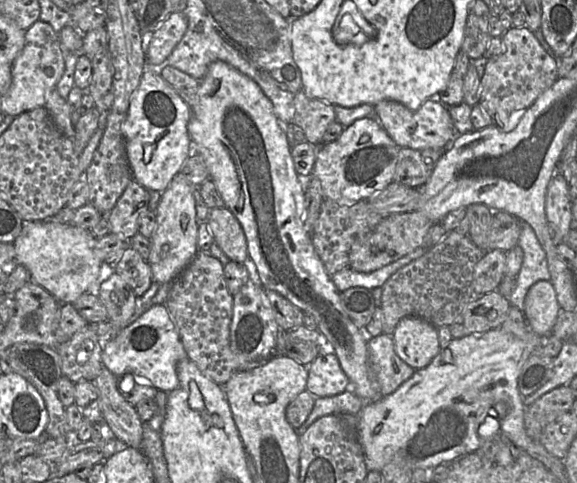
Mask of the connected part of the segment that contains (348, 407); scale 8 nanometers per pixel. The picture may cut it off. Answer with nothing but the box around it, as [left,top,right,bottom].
[296,391,365,435]

